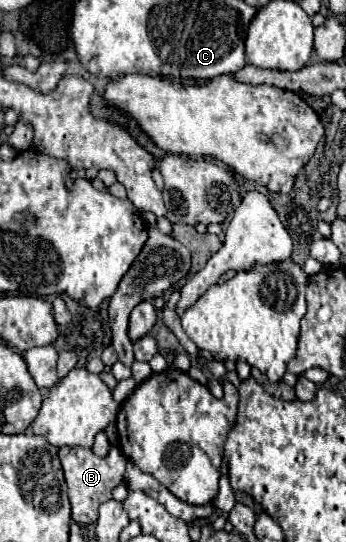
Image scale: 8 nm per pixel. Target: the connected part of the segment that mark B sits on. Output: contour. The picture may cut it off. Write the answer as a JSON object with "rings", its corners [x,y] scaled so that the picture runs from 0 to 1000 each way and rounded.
{"rings":[[[176,825],[171,847],[188,873],[194,913],[205,924],[205,958],[228,969],[263,969],[286,954],[286,932],[321,921],[321,902],[355,887],[367,847],[338,825],[321,825],[309,843],[280,843],[263,828],[240,825]]]}

